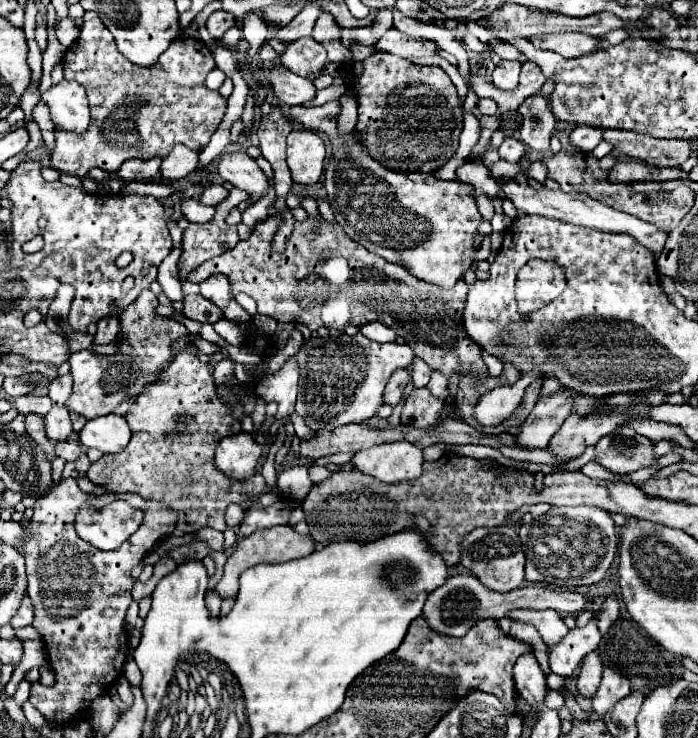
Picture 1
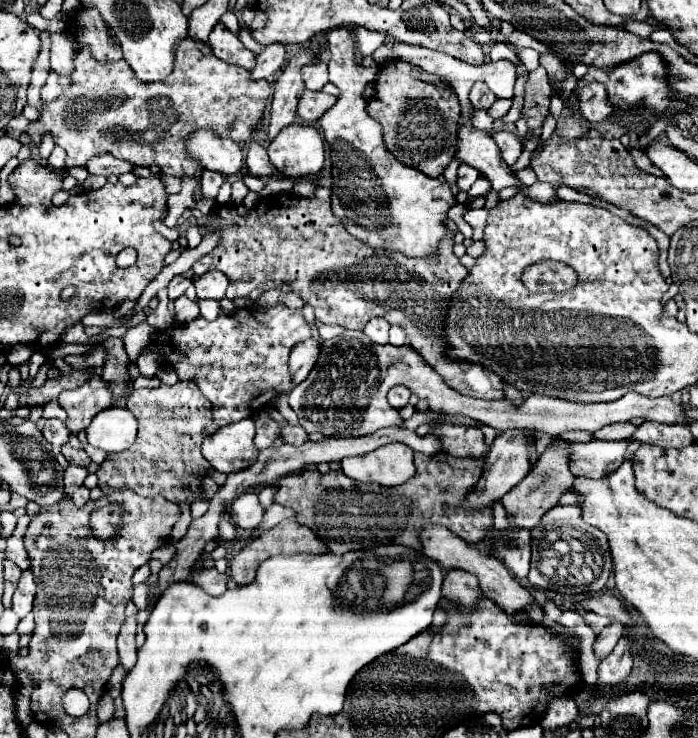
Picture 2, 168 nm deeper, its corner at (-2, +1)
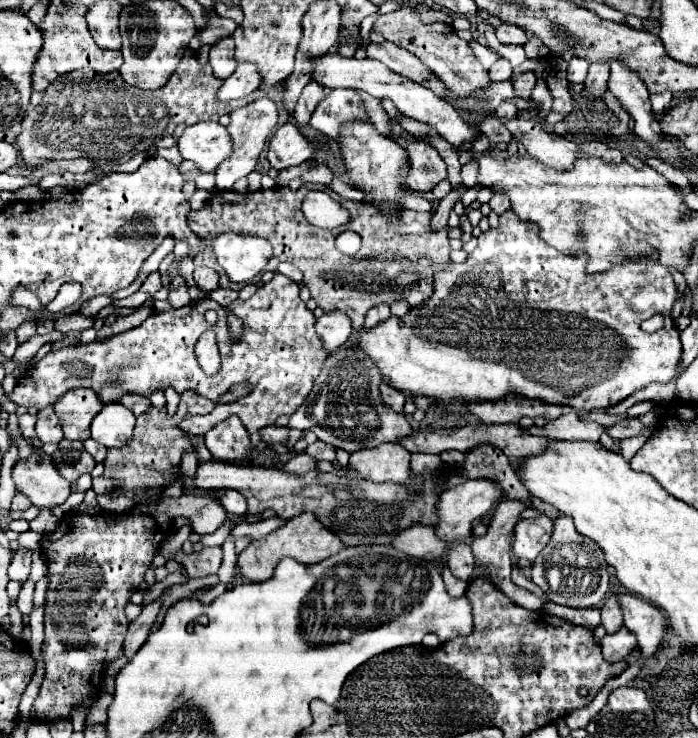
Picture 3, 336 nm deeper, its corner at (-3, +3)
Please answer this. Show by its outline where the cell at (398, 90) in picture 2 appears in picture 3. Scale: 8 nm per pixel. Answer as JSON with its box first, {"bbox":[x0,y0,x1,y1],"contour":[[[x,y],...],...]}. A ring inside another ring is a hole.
{"bbox":[389,119,447,191],"contour":[[[389,119],[389,127],[393,131],[399,131],[399,137],[395,141],[407,151],[411,161],[411,173],[405,181],[409,189],[431,191],[439,181],[447,179],[445,161],[425,137],[415,137],[407,131],[401,135],[401,123],[397,119]]]}

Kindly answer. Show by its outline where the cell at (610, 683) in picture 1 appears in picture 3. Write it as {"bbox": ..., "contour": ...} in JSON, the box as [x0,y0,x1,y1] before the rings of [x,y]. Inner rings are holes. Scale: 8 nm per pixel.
{"bbox":[601,627,637,663],"contour":[[[621,627],[617,633],[613,635],[605,635],[601,639],[601,649],[603,649],[603,657],[609,663],[619,663],[625,661],[633,649],[637,647],[637,637],[635,633],[631,633],[627,627]]]}

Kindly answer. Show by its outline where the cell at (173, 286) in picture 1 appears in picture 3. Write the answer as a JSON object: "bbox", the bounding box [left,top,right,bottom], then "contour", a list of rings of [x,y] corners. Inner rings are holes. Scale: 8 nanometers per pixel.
{"bbox":[167,277,189,309],"contour":[[[175,277],[169,285],[169,299],[167,299],[175,309],[189,305],[189,293],[187,293],[187,283],[183,277]]]}

